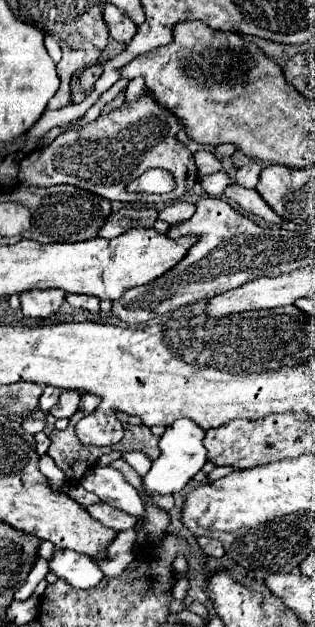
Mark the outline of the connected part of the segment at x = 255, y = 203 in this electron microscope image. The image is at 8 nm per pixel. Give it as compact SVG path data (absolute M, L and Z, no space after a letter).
M228 185L224 189L224 197L238 203L242 209L266 219L266 221L272 221L272 223L280 223L282 219L268 207L268 203L264 203L264 199L260 199L258 191L256 189L246 189L246 187L240 187L240 185Z

